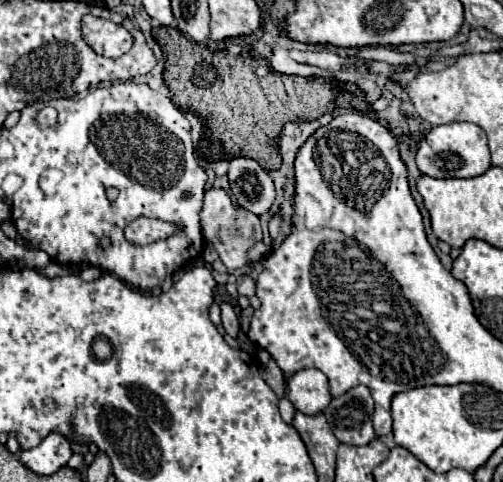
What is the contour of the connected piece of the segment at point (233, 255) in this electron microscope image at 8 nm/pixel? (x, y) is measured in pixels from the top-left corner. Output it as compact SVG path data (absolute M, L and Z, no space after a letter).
M210 189L206 191L204 195L204 209L208 209L210 213L214 215L200 215L202 219L202 235L204 239L212 241L218 255L220 255L220 261L228 267L228 269L238 269L238 267L244 267L248 263L246 259L246 251L262 239L262 229L260 229L260 219L246 211L246 209L238 209L232 205L230 197L226 191L222 189Z

